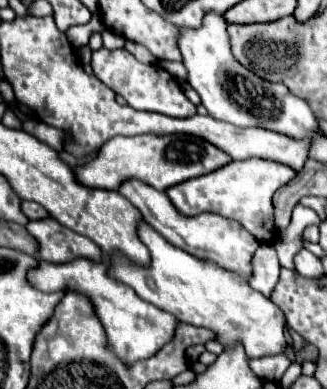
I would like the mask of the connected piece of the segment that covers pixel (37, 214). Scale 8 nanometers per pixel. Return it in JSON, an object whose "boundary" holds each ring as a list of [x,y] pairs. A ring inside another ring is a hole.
{"boundary":[[[27,200],[21,202],[21,212],[27,218],[31,218],[31,220],[39,220],[39,218],[45,218],[47,216],[47,212],[45,212],[43,206],[39,206],[37,202],[27,202]]]}

